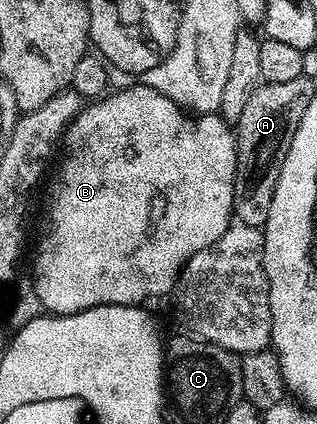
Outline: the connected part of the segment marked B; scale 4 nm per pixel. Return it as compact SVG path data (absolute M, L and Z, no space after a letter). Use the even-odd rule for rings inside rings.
M140 84L129 86L126 90L121 90L118 94L114 92L106 93L104 98L98 98L90 101L77 117L73 119L68 130L63 135L63 150L65 146L65 159L61 162L61 167L57 170L57 183L49 190L49 223L45 226L45 231L41 234L41 239L37 242L37 251L33 254L33 281L31 286L36 290L39 300L42 302L46 311L52 312L54 315L77 314L80 310L89 310L93 306L131 306L134 304L144 303L144 298L157 298L160 294L165 294L174 289L177 285L177 279L180 278L182 270L190 260L196 256L200 250L207 249L211 244L215 244L215 240L219 240L219 236L223 236L223 232L228 230L231 225L231 215L233 212L233 177L237 171L237 136L231 129L230 123L216 113L203 114L200 116L190 116L181 107L177 106L168 98L159 92L155 92L155 88L147 88Z

